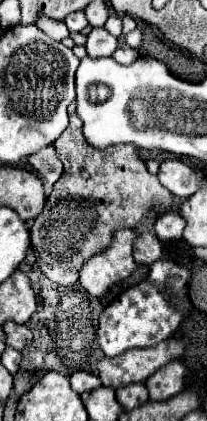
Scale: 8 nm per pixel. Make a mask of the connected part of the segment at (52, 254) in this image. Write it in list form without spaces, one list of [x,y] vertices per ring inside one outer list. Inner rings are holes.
[[[77,102],[69,104],[69,126],[55,140],[57,154],[63,162],[63,176],[53,186],[43,212],[31,226],[31,246],[37,266],[45,276],[63,286],[77,282],[81,262],[105,250],[111,234],[119,228],[135,228],[149,210],[165,214],[171,210],[171,192],[147,172],[139,158],[137,146],[115,144],[109,148],[93,148],[83,136],[83,122],[75,110]]]

